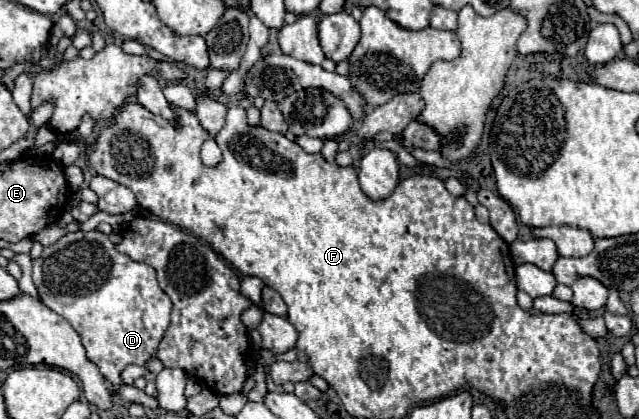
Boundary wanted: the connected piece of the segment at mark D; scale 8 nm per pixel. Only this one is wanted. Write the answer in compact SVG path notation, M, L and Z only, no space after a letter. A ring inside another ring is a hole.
M78 230L74 234L62 236L58 242L46 246L40 254L40 258L34 260L34 272L32 280L36 284L36 290L40 294L40 300L66 318L72 328L82 338L82 344L86 348L86 358L94 362L102 374L112 384L112 392L118 394L124 386L122 382L122 370L130 364L146 364L152 360L158 352L158 342L162 342L168 326L170 326L170 310L172 302L166 296L166 292L158 286L156 272L144 264L134 262L130 256L116 250L116 246L110 242L106 234L100 230Z

